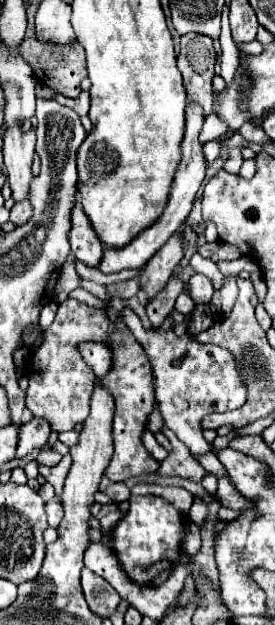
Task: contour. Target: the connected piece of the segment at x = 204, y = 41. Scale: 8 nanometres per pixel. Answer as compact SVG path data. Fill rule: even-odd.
M184 34L180 42L178 70L184 78L184 88L188 100L196 100L202 104L204 114L212 112L212 78L214 78L214 40L204 34Z

